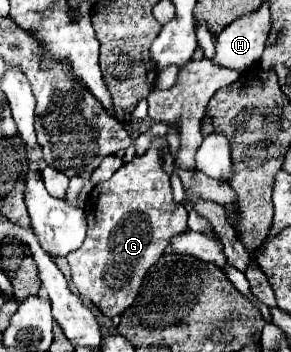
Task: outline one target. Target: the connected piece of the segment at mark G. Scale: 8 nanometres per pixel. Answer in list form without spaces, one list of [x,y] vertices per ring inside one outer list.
[[[161,136],[151,138],[151,146],[145,154],[133,156],[133,160],[123,164],[109,180],[93,188],[93,192],[89,194],[87,210],[85,210],[87,238],[81,248],[73,250],[73,254],[67,256],[67,262],[71,266],[71,278],[79,294],[91,300],[109,318],[123,314],[133,304],[147,270],[163,256],[171,238],[187,230],[187,210],[183,208],[183,204],[177,204],[173,200],[169,174],[163,170],[163,150],[161,150],[163,144],[165,144],[165,138]]]

